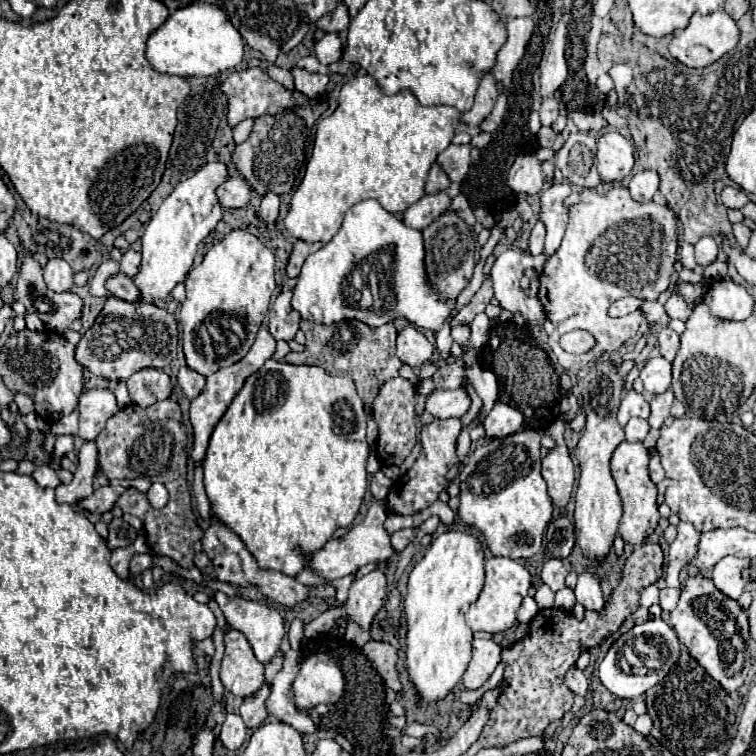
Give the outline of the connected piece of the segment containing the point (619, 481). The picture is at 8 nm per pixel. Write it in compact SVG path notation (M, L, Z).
M621 442L611 458L611 474L615 478L615 484L619 488L619 496L623 500L623 518L619 524L619 534L621 538L631 544L639 546L645 542L647 536L653 534L659 522L659 510L657 510L657 488L649 478L649 450L643 444L631 444L631 442Z

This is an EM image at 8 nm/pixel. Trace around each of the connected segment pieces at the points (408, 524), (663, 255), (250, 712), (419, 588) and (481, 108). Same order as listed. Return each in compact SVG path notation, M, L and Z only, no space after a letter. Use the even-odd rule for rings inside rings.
M425 510L423 512L417 512L417 514L413 514L413 516L393 516L393 514L389 514L387 516L387 520L385 520L385 530L389 532L389 534L393 534L393 532L397 532L399 528L417 528L423 520L427 520L431 514L427 514Z
M615 184L607 194L597 194L595 190L585 188L581 192L581 202L569 208L569 226L565 230L563 242L559 246L559 250L547 260L541 276L539 276L539 300L543 304L543 310L547 314L547 318L555 324L555 332L549 336L549 346L555 352L559 364L567 370L577 374L583 366L587 366L589 362L601 358L603 354L611 354L615 350L621 348L621 344L625 344L627 340L635 338L639 332L639 326L643 322L643 314L641 312L633 312L627 314L623 318L609 318L607 316L607 308L625 296L635 296L641 300L657 300L661 292L667 290L669 286L669 278L673 274L673 266L677 260L677 216L675 212L665 206L665 204L657 204L653 200L641 204L635 202L629 194L629 190L625 186ZM567 330L589 330L595 340L597 346L587 352L587 354L567 354L563 348L559 348L559 338L561 334L565 334Z
M263 684L253 696L245 698L239 706L239 714L243 718L243 722L247 724L247 728L259 728L263 724L263 720L269 716L267 708L265 708L265 700L269 698L271 686Z
M443 532L439 534L431 546L425 550L423 558L411 570L407 582L407 596L405 596L405 616L407 616L407 636L405 636L405 666L409 672L409 680L417 690L419 704L433 704L443 700L465 674L465 668L471 660L471 638L473 632L465 622L465 612L469 606L479 598L483 588L483 562L485 554L481 542L467 534L467 532Z
M485 74L481 84L479 84L479 90L475 94L475 104L469 112L463 112L461 114L461 120L467 124L467 126L479 126L493 110L495 106L495 100L497 100L497 88L495 88L495 78L493 74Z

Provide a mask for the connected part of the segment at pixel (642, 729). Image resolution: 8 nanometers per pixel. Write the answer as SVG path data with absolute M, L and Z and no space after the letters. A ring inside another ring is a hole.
M641 714L641 716L637 718L637 722L635 722L633 728L635 728L639 734L649 736L649 732L651 732L651 728L653 728L653 720L651 720L651 716L649 716L649 714Z

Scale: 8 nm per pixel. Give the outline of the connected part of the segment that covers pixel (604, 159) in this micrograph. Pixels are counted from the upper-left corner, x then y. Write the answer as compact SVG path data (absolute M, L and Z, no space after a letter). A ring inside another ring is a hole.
M607 130L597 138L597 168L603 182L619 182L633 168L633 140L617 130Z

